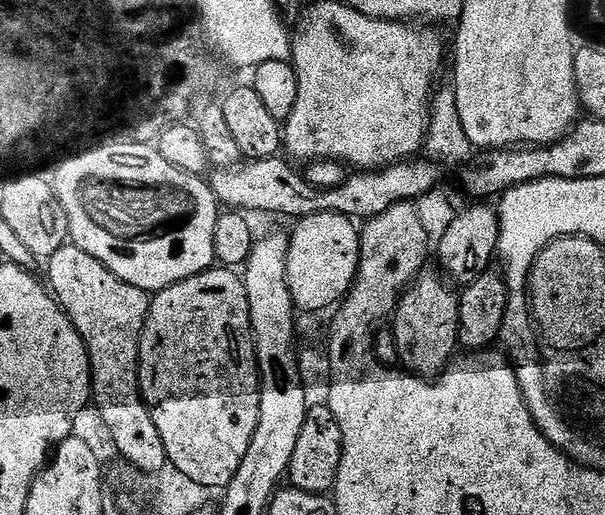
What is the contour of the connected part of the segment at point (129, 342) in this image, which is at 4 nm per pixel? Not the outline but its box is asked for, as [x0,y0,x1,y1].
[48,242,151,436]

